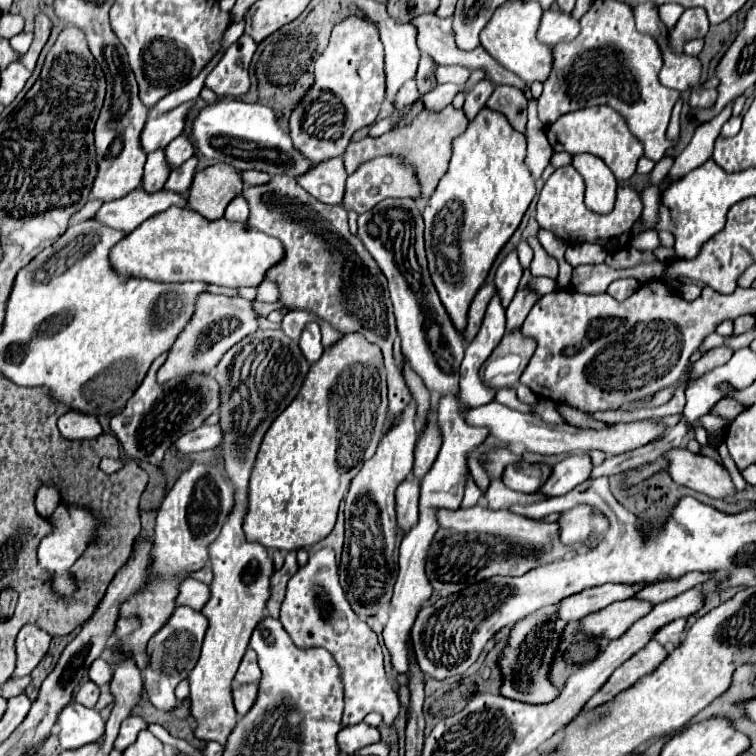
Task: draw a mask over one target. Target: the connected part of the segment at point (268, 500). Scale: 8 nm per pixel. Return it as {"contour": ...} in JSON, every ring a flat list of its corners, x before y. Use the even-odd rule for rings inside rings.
{"contour":[[346,333,336,347,326,347,320,361,310,367,300,395,288,409,272,423,260,445,256,465,250,477,248,517,244,519,244,533,248,541,280,551,294,551,310,547,324,539,336,523,338,505,348,491,350,479,362,461,362,453,370,457,384,433,388,413,386,371,382,351,368,343,360,333]]}

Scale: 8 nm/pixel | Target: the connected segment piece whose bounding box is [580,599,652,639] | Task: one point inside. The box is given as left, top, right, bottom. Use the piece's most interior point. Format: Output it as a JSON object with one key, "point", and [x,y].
{"point":[612,622]}

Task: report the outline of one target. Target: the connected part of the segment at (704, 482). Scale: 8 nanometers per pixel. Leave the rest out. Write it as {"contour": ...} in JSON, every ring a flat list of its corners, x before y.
{"contour":[[674,447,666,451,662,459,668,461,668,473,678,485,706,493,714,499,728,497,736,491,730,473,718,461,706,455,690,453,684,447]]}

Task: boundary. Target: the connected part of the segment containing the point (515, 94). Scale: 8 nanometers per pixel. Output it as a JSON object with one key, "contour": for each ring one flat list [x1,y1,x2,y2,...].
{"contour":[[498,85,488,99,488,107,494,111,500,111,508,117,514,129,524,133,526,125,526,95,518,87,508,87,508,85]]}

